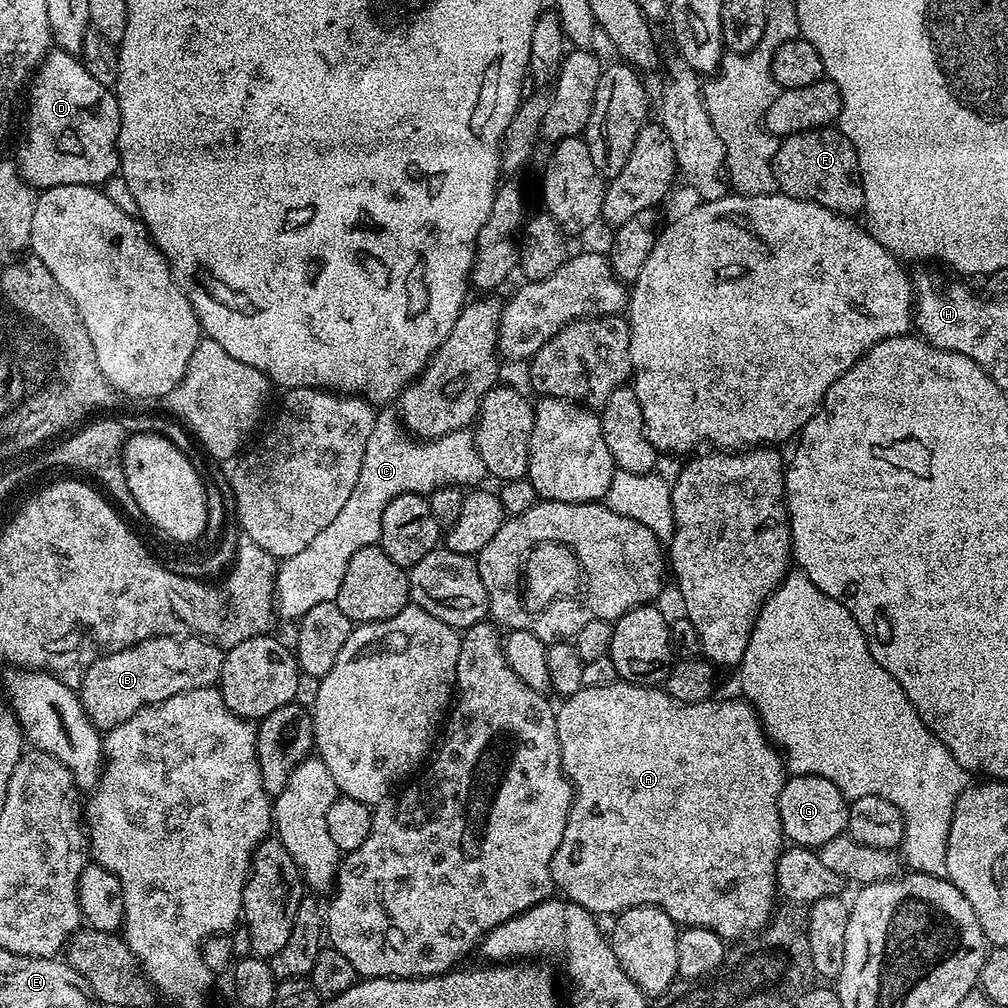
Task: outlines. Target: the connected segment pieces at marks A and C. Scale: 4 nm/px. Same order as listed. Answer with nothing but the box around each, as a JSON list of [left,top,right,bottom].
[[552,682,786,942],[276,410,485,622]]

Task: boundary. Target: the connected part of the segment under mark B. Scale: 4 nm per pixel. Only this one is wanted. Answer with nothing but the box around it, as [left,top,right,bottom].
[78,636,224,730]

